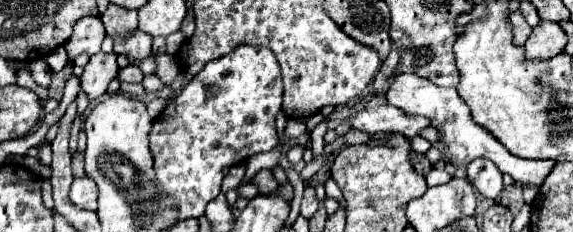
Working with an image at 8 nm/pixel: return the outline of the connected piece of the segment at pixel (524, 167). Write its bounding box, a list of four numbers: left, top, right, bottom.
[386,74,554,186]

